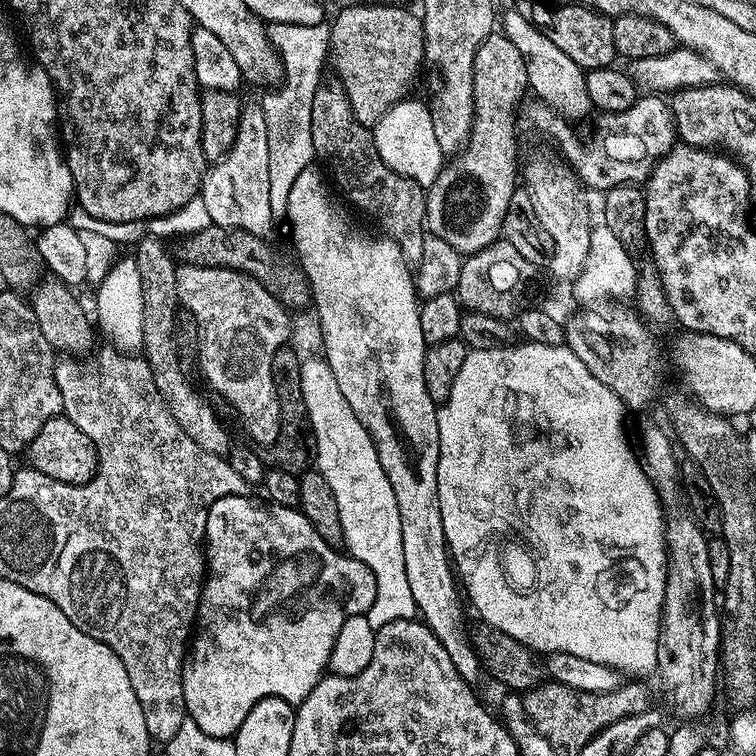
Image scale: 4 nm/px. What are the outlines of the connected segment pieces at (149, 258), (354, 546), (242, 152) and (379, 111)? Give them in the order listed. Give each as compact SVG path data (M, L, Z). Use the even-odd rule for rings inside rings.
M160 238L144 240L137 246L134 259L138 275L142 282L142 359L150 366L150 374L154 374L154 386L158 386L158 394L166 402L170 414L174 414L174 422L186 430L206 454L227 457L233 451L232 436L224 429L216 412L188 385L188 376L180 365L181 353L176 343L176 314L180 299L178 298L177 261L173 253L164 249L165 241Z
M323 358L308 360L300 368L298 391L308 414L308 423L316 435L315 471L330 482L338 502L342 518L343 547L355 560L378 567L376 597L367 612L370 626L374 629L390 622L410 620L417 615L414 594L410 594L410 582L406 582L406 562L402 558L402 526L398 518L398 502L394 502L394 490L390 490L390 478L378 462L378 450L372 436L358 422L350 402L342 398L338 390L338 378Z
M259 106L241 111L236 141L223 160L215 161L205 171L200 197L206 202L212 223L219 228L237 228L255 236L271 237L274 213L270 206L270 138Z
M356 4L353 8L342 9L330 27L330 54L334 60L336 58L337 70L344 75L342 83L350 98L352 112L356 120L375 126L401 100L402 94L407 93L404 91L415 82L420 64L425 63L423 19L396 4Z

